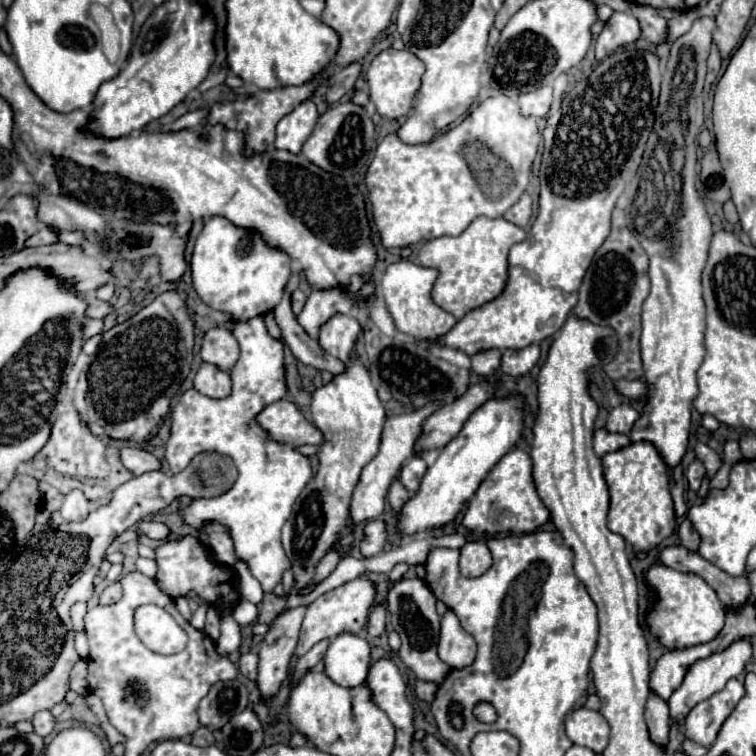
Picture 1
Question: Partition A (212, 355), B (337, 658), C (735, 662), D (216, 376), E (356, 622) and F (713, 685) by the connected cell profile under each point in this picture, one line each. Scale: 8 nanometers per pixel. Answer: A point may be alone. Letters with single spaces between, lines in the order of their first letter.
A
B
C F
D
E

